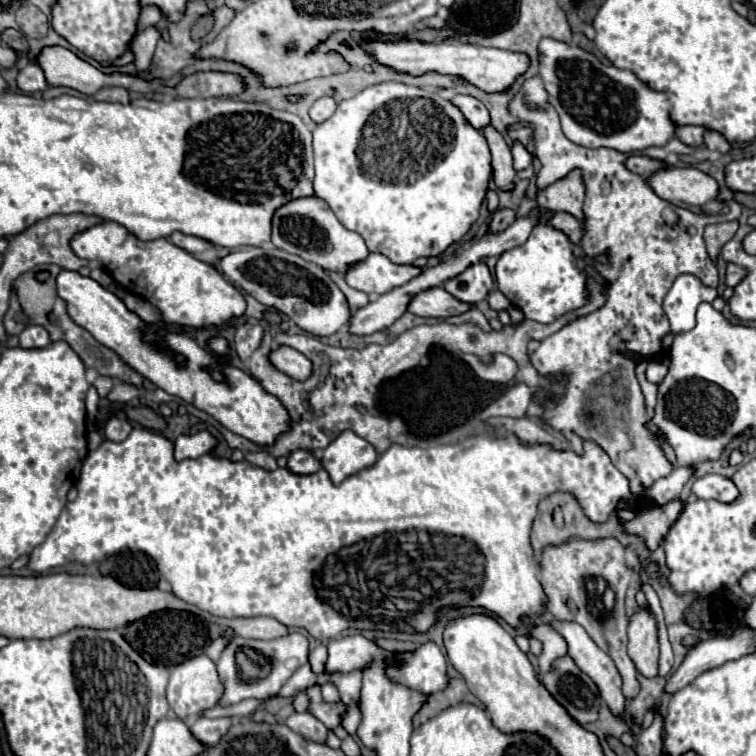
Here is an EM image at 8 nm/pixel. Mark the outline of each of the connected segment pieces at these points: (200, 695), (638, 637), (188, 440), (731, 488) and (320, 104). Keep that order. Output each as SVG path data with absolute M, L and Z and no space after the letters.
M208 655L192 657L176 665L168 681L170 709L180 717L196 717L200 711L210 709L222 695L222 683L216 665Z
M648 611L632 615L628 625L628 655L636 665L636 671L648 679L658 675L658 637L656 621Z
M198 431L196 435L182 435L174 441L174 459L196 459L216 447L216 439L208 431Z
M706 475L702 479L696 479L692 491L698 499L714 499L720 503L734 503L740 497L740 491L732 483L732 479L722 475Z
M320 97L320 99L316 99L316 103L314 103L312 109L310 109L310 117L312 117L312 121L322 123L322 121L326 121L334 111L336 111L336 101L334 101L332 97Z

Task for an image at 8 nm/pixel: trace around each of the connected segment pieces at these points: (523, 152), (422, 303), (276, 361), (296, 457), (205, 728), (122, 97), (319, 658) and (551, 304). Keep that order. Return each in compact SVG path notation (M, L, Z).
M514 141L512 155L514 155L514 169L516 171L522 171L522 169L526 169L532 163L532 155L528 153L528 149L520 141Z
M434 287L430 291L416 295L412 299L408 311L412 311L414 315L420 315L420 317L448 319L454 315L462 315L462 313L470 311L472 307L474 305L470 305L470 303L460 303L458 299L452 299L452 295L448 295L448 291L444 291L444 287Z
M280 345L280 347L272 349L268 359L278 371L290 373L290 377L300 379L300 381L304 381L312 371L312 363L300 351L292 349L292 347L286 347L286 345Z
M294 451L290 457L288 457L288 465L286 465L294 475L312 475L320 469L320 461L314 453L310 451Z
M198 717L198 719L190 725L190 731L192 731L194 737L196 737L198 741L202 741L204 745L216 745L216 743L224 737L224 731L228 731L230 725L232 725L232 717L220 717L220 719Z
M104 87L94 95L96 101L116 101L116 103L130 103L128 91L122 87Z
M320 643L320 645L310 653L310 667L312 667L312 671L324 671L326 657L328 657L328 653L326 653L326 645Z
M536 225L524 245L500 255L496 263L496 283L498 289L522 309L526 319L552 323L556 317L586 303L586 265L590 265L588 259L574 259L574 247L562 231L550 225Z

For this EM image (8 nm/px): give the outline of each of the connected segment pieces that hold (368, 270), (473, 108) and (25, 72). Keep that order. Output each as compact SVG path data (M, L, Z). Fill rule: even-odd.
M370 253L362 263L354 265L344 277L346 283L368 295L384 295L394 287L408 283L420 275L422 269L414 265L396 265L386 255Z
M454 95L450 101L452 101L452 105L456 105L462 111L462 115L468 119L468 123L474 129L482 129L484 125L490 123L490 115L478 99L468 97L468 95Z
M28 63L26 67L20 69L18 73L18 87L24 91L24 93L34 93L34 91L42 91L46 87L46 79L44 79L44 73L38 65L34 63Z

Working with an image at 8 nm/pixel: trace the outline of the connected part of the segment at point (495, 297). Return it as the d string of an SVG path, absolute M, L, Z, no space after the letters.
M492 291L490 297L488 297L488 303L492 309L496 311L502 311L502 309L508 309L510 307L510 301L500 293L500 291Z

